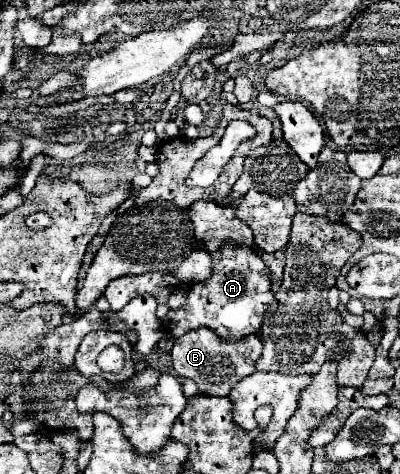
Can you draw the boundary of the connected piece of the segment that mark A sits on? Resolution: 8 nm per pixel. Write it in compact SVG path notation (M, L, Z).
M222 244L220 250L212 252L212 274L206 280L190 282L188 300L178 310L170 310L162 324L174 336L182 336L198 326L212 328L224 340L240 340L252 332L260 330L262 316L268 304L274 300L270 290L270 270L260 256L248 246L240 244Z

